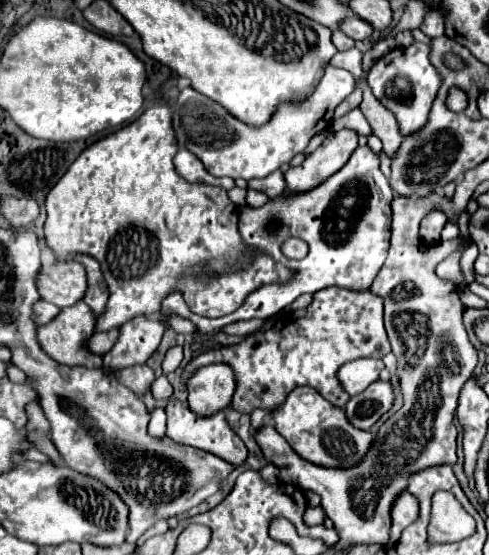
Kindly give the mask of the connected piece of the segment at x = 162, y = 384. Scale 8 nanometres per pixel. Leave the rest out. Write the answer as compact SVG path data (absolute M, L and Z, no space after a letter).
M159 377L159 379L155 379L155 383L151 387L151 393L153 393L153 397L157 401L159 399L169 399L173 395L173 387L171 387L171 383L165 377Z

